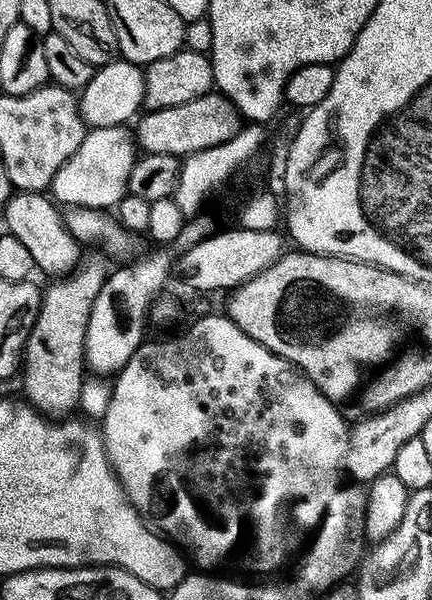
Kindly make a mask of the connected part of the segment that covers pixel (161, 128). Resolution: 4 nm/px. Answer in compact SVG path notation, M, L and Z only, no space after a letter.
M219 91L198 95L190 103L178 103L178 107L162 107L143 114L140 121L138 145L144 153L161 153L185 158L193 153L207 154L208 150L225 145L242 127L239 111L230 99Z

